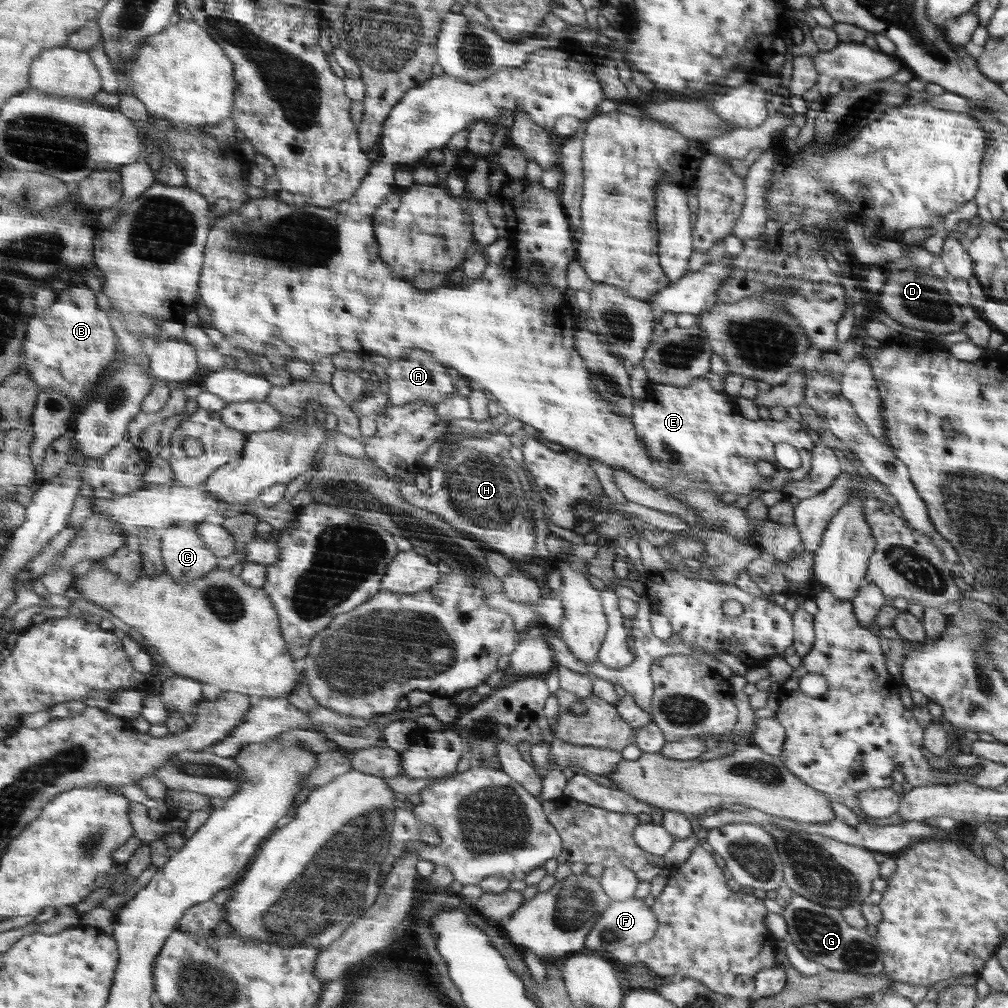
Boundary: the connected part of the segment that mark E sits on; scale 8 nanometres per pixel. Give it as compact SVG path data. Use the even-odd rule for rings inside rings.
M703 377L692 381L689 387L651 384L645 398L633 404L632 422L638 442L644 443L650 460L662 464L676 476L688 476L696 484L708 484L719 496L734 492L739 497L750 495L753 490L763 490L764 496L773 498L786 484L808 477L814 448L808 432L789 415L780 421L772 418L744 420L738 412L736 399L718 393ZM782 442L798 450L801 466L795 470L780 467L771 480L760 478L756 463L760 460L775 463L774 448Z

